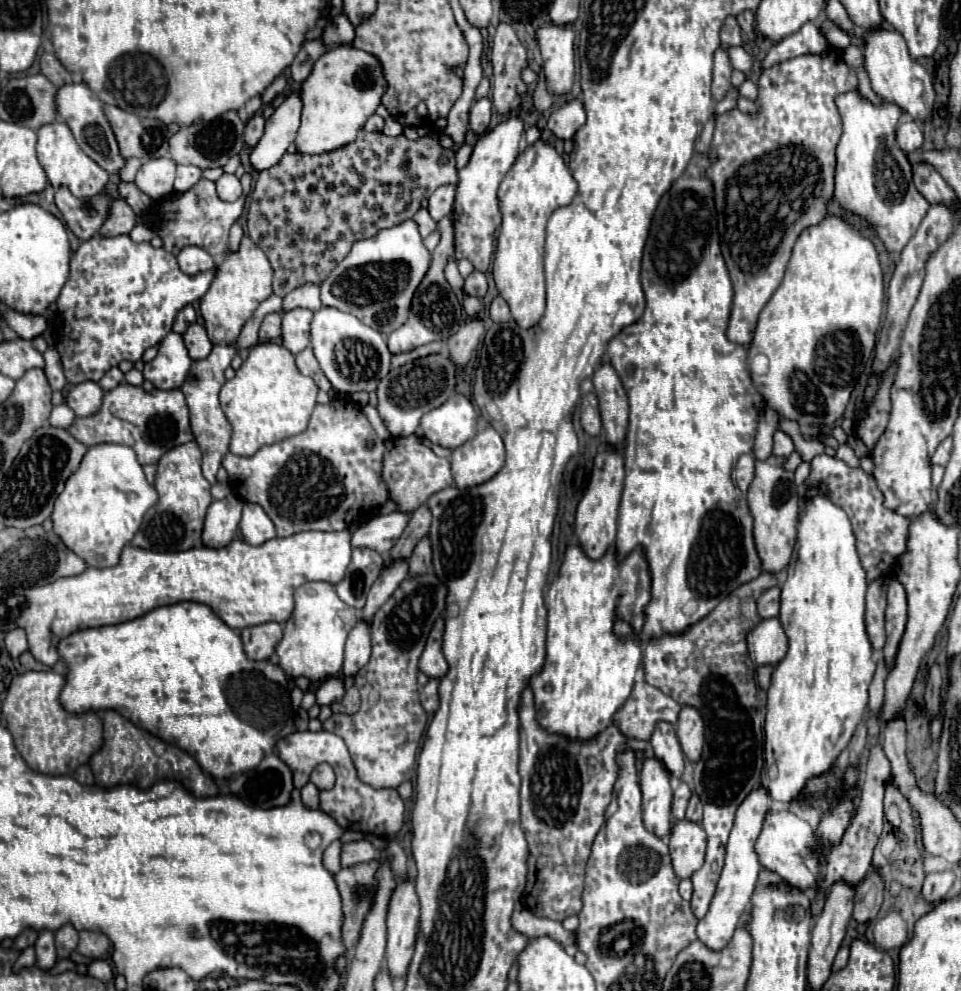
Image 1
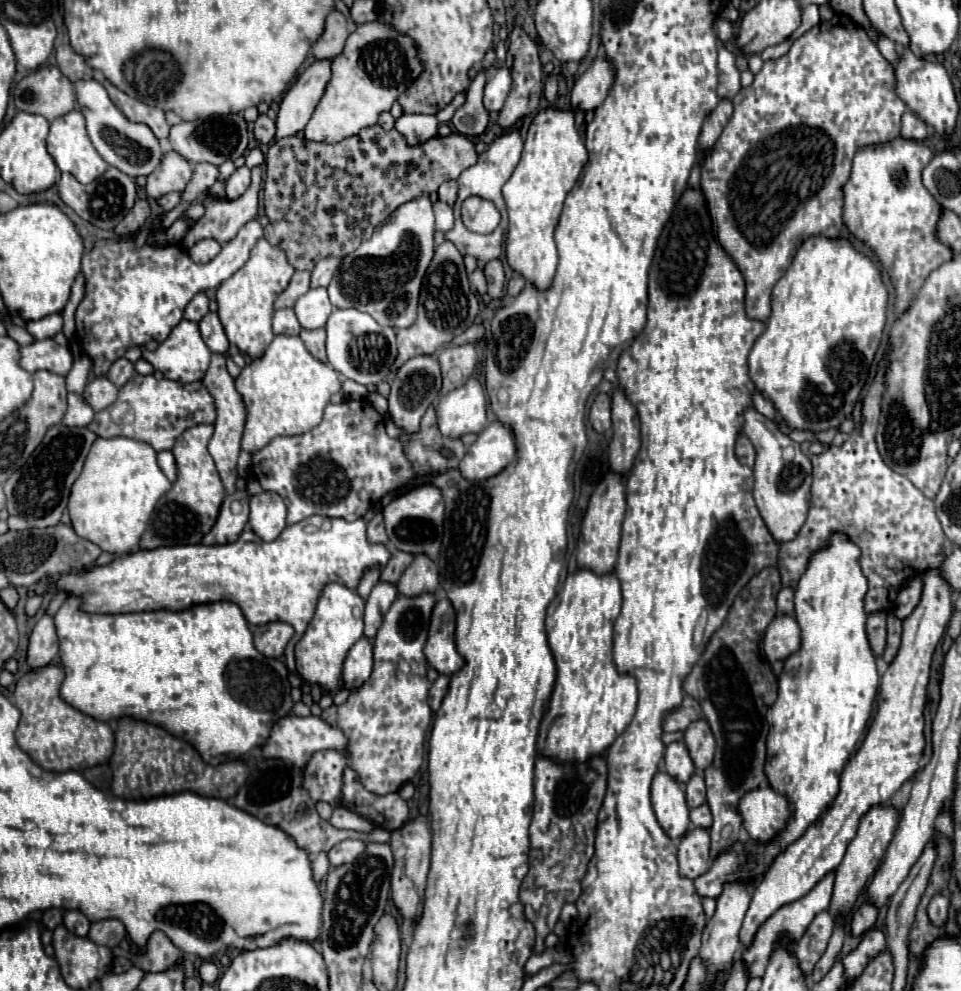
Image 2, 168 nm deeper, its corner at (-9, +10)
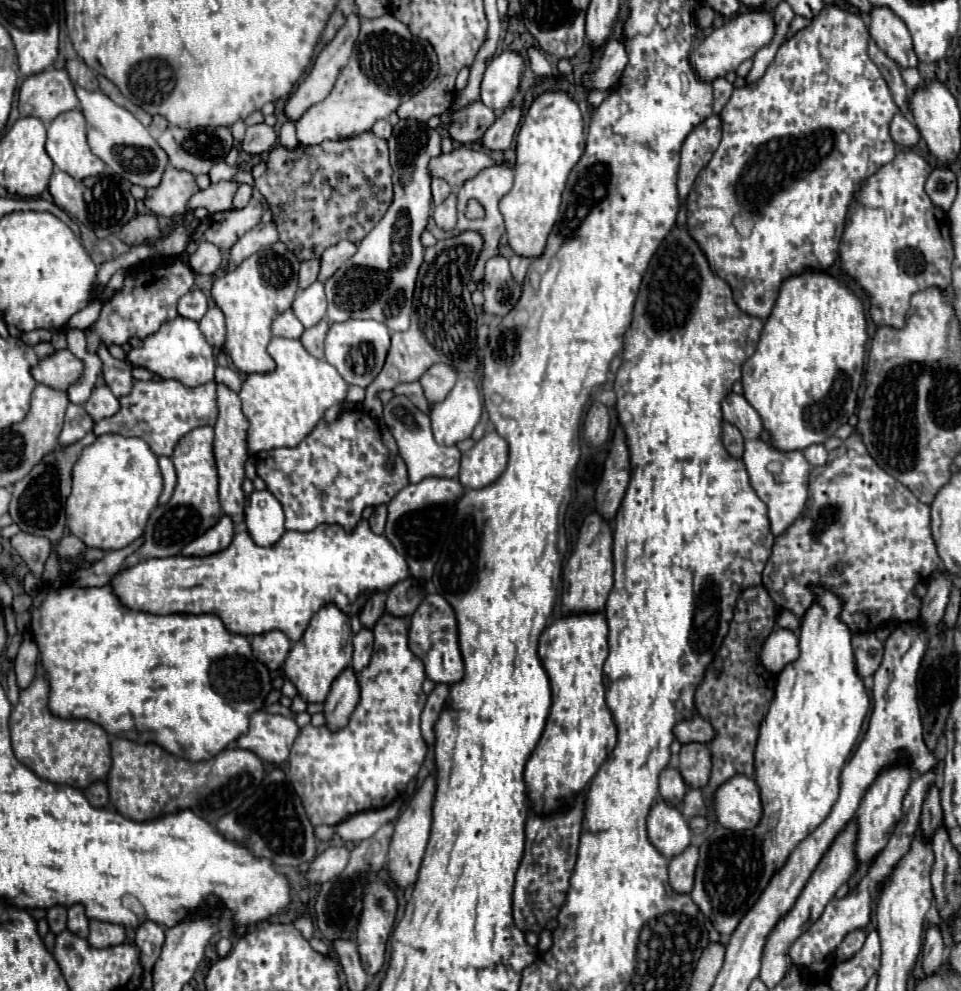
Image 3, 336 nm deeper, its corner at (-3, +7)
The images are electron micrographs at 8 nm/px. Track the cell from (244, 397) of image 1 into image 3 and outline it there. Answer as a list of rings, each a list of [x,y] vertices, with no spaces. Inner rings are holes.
[[[273,337],[267,351],[275,359],[277,369],[265,375],[249,375],[239,391],[243,413],[251,423],[247,435],[251,453],[299,445],[323,419],[329,407],[343,407],[347,403],[347,381],[325,359],[307,353],[301,341]]]

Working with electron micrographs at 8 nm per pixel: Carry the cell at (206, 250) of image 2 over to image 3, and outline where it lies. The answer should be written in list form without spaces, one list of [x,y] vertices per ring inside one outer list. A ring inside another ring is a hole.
[[[203,241],[199,249],[189,257],[189,267],[201,275],[215,275],[223,265],[223,253],[213,245]]]

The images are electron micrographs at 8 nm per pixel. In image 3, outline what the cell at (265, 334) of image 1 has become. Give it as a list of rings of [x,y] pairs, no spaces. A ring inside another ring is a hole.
[[[291,309],[277,315],[273,321],[273,335],[277,335],[277,337],[299,339],[303,331],[305,331],[305,327],[301,325],[301,321],[295,317],[295,313]]]

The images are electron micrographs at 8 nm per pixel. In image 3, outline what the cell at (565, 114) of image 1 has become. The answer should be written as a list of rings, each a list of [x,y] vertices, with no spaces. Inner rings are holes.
[[[613,37],[603,47],[601,57],[597,61],[597,69],[591,75],[585,75],[583,83],[587,87],[595,87],[595,89],[609,89],[611,85],[615,85],[615,81],[619,81],[627,61],[629,61],[629,57],[627,57],[625,43],[617,37]]]

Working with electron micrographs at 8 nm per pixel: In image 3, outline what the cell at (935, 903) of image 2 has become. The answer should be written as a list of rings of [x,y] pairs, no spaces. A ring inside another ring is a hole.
[[[929,925],[927,935],[925,935],[925,945],[923,945],[923,961],[921,961],[925,975],[933,975],[941,969],[943,951],[945,951],[945,945],[943,945],[943,937],[941,937],[939,927]]]

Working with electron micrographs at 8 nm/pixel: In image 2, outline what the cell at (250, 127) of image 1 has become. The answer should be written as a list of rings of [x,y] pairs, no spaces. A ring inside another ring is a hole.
[[[259,114],[259,118],[255,120],[255,128],[253,128],[255,138],[261,144],[269,144],[275,138],[275,122],[267,116],[267,114]]]

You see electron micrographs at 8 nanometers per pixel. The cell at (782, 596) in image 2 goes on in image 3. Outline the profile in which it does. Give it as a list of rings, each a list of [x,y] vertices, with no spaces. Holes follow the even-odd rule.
[[[779,611],[779,615],[777,615],[777,625],[779,627],[783,627],[783,629],[789,629],[789,631],[793,631],[793,633],[797,633],[799,631],[799,627],[801,627],[801,621],[791,613],[791,611]]]

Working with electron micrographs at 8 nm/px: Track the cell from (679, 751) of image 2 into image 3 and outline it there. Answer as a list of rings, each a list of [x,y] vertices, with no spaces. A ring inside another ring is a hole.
[[[667,767],[659,777],[659,795],[661,795],[661,799],[665,803],[673,805],[673,807],[681,807],[681,801],[683,801],[685,793],[687,793],[687,785],[681,779],[679,771]]]

